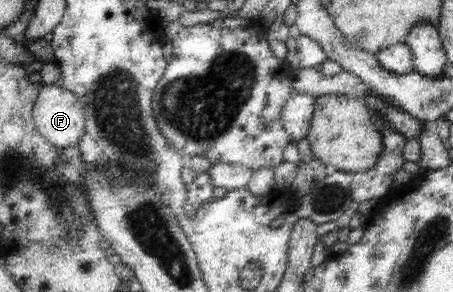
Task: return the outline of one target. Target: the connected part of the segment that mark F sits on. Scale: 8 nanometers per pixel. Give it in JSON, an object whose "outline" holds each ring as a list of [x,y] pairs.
{"outline":[[[40,85],[37,99],[33,106],[33,121],[37,131],[56,148],[79,147],[85,131],[84,105],[73,92],[54,85]]]}

